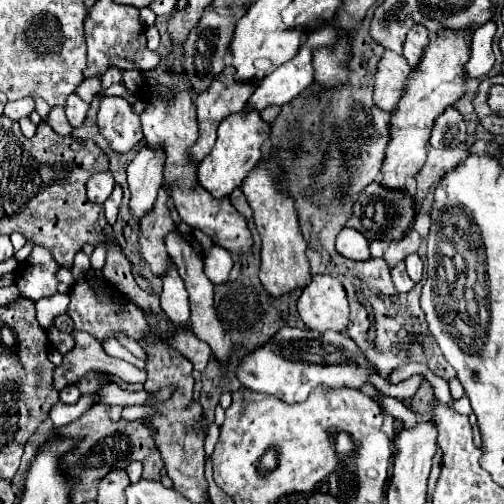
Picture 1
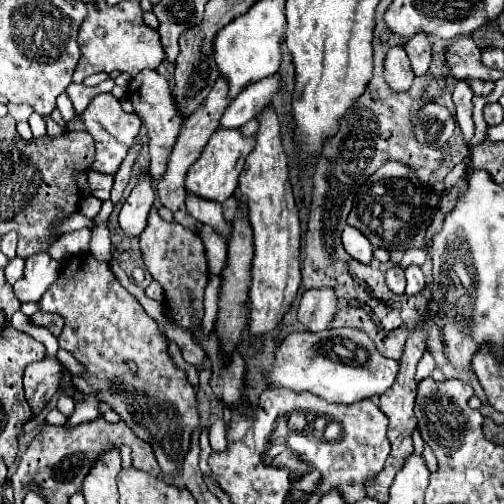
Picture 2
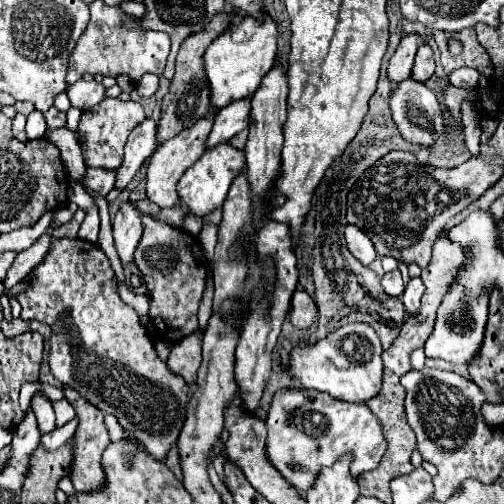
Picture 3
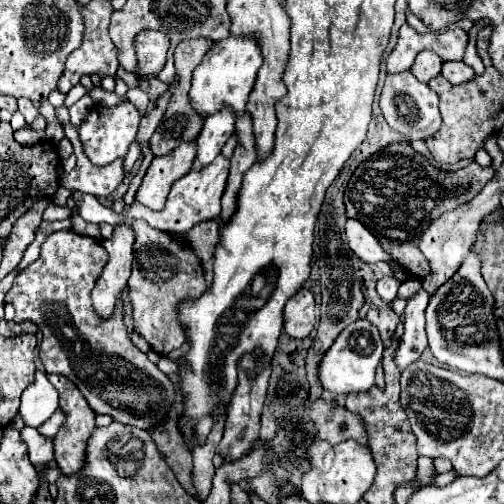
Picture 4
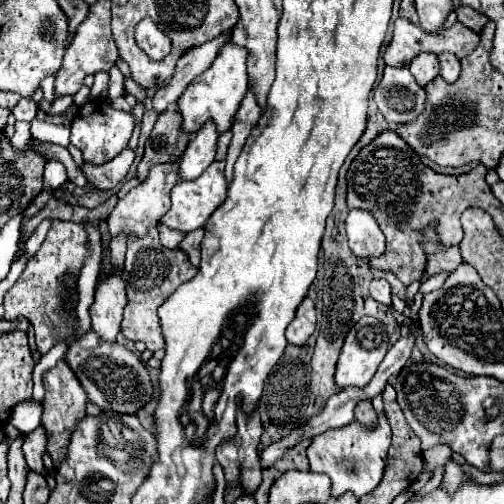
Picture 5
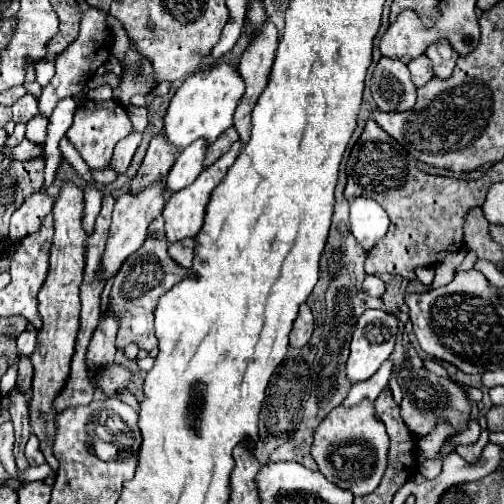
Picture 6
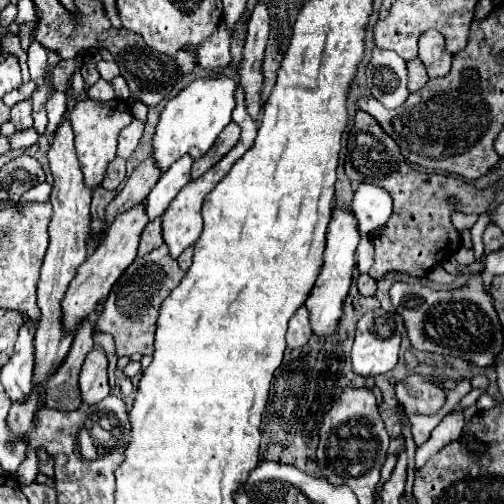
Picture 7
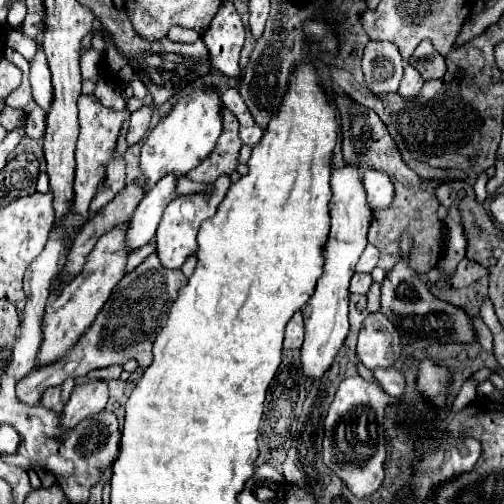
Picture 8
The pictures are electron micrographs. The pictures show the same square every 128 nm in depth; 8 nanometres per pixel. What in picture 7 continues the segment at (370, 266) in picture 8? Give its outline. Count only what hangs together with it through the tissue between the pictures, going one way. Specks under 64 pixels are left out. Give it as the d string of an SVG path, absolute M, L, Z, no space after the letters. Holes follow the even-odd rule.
M368 236L360 238L358 250L356 250L356 258L358 258L358 270L360 272L368 272L368 268L372 266L372 258L374 258L374 246L372 246Z

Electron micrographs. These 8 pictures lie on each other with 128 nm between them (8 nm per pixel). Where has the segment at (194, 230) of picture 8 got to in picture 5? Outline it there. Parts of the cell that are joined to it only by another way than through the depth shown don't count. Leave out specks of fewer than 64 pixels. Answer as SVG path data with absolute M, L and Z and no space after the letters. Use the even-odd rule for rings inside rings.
M214 162L210 164L202 176L196 180L180 180L172 188L172 208L160 218L160 224L166 224L168 228L182 230L182 232L192 232L200 226L206 224L206 220L212 216L212 212L226 200L226 178L224 178L224 162Z

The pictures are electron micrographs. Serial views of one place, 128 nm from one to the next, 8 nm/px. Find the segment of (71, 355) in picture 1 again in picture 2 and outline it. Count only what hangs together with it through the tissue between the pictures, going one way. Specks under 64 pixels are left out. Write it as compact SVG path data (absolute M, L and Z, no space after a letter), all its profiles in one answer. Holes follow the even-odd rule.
M44 358L42 362L34 362L26 368L24 390L34 416L38 416L40 410L58 392L62 378L64 378L64 364L58 358Z

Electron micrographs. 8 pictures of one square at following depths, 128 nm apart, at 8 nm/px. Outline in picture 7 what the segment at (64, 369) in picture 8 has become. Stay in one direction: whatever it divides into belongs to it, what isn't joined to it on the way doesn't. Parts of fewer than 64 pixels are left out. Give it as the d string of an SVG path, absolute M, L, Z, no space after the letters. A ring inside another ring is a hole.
M166 244L142 258L136 258L124 270L120 280L112 286L112 292L108 294L104 310L96 322L98 330L110 332L114 336L118 356L132 356L134 352L154 354L154 330L160 302L172 292L172 288L180 284L184 274L186 272L180 270L178 262L172 260ZM36 392L30 394L30 398L24 404L12 404L8 412L8 428L12 428L14 436L22 436L32 430L32 416L36 410Z

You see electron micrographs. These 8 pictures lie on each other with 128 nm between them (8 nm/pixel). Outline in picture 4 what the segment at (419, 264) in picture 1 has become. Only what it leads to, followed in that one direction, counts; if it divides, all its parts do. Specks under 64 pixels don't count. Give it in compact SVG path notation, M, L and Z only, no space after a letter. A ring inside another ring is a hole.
M418 290L414 296L408 298L406 310L404 310L404 334L402 334L402 342L400 348L396 350L396 364L400 368L406 368L408 364L416 362L422 352L426 350L426 320L424 320L424 312L428 306L430 296L426 294L426 290Z

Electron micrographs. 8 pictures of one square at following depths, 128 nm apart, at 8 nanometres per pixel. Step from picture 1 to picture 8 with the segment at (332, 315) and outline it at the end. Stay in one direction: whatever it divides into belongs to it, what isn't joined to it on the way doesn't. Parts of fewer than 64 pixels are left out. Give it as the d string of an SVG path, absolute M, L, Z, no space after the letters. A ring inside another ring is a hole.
M296 312L286 326L284 348L300 348L302 342L304 342L304 320L302 320L302 312Z

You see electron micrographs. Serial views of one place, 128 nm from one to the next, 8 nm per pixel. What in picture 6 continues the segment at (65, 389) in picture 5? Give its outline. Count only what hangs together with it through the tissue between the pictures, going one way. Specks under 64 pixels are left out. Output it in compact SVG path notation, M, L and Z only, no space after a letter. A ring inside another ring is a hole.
M66 182L62 192L54 204L54 240L50 250L50 270L48 278L38 292L38 310L42 316L42 330L38 332L38 346L30 356L34 366L32 380L32 402L30 402L30 426L32 432L40 440L40 448L46 456L46 462L52 468L58 468L58 460L52 452L52 440L56 434L56 410L52 408L52 398L58 396L64 380L68 380L68 364L72 364L74 342L80 326L80 284L84 274L84 242L86 234L82 230L82 208L84 208L84 192L80 186Z

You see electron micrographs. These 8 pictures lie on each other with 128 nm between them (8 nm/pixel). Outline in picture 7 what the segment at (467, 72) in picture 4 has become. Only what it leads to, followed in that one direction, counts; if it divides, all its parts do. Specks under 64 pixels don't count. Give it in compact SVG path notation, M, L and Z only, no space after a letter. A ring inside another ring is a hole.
M428 30L420 36L418 56L424 62L430 78L446 76L450 72L452 54L444 48L444 36L440 36L440 32Z

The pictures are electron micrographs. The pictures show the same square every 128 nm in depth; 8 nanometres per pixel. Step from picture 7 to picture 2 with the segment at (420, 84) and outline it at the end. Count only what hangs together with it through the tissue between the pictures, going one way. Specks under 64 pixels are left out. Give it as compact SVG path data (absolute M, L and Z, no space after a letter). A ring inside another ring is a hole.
M416 32L412 38L408 38L404 44L404 50L412 62L412 70L416 76L422 76L426 74L428 66L430 66L430 42L428 42L428 36L424 32Z

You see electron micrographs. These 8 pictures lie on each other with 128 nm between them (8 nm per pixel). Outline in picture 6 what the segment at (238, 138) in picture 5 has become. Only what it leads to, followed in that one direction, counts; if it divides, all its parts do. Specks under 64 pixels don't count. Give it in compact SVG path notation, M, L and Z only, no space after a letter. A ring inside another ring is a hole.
M266 22L266 26L256 36L256 40L248 44L248 48L244 50L240 58L238 72L242 74L246 82L246 92L234 112L234 128L240 134L242 146L250 138L250 114L252 114L252 108L256 106L256 100L266 88L268 76L274 64L276 48L278 48L278 30L272 22Z

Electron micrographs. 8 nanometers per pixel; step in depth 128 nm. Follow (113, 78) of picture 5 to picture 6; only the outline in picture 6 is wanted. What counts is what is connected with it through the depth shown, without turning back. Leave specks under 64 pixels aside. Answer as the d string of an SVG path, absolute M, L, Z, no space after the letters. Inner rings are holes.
M102 84L102 86L94 88L94 90L90 90L88 98L90 100L110 100L112 98L112 86L110 84Z

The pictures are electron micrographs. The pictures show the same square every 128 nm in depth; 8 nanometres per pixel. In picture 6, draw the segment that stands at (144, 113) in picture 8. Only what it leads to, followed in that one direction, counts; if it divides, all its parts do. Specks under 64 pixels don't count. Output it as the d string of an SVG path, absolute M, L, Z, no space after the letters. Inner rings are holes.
M130 132L124 140L118 142L118 146L114 148L112 162L110 162L110 168L114 168L116 174L124 174L126 172L128 164L132 162L132 156L134 156L136 148L140 146L140 140L142 140L142 134Z

